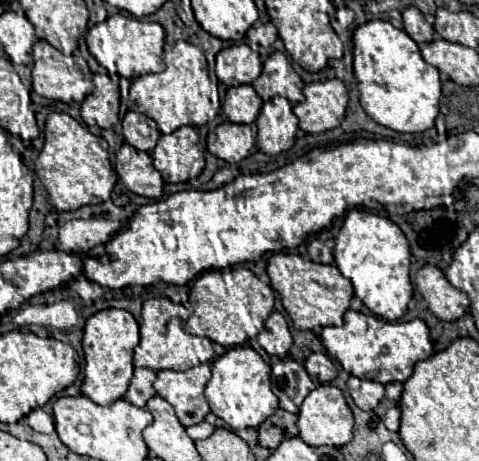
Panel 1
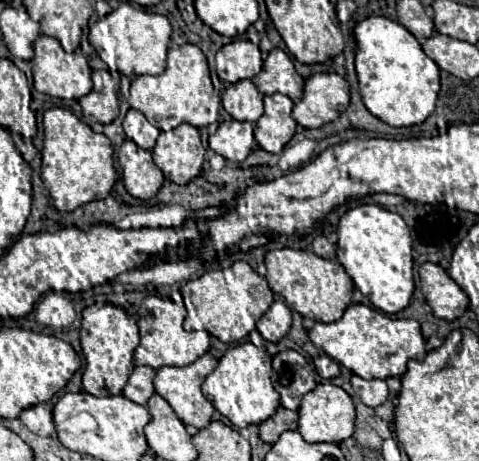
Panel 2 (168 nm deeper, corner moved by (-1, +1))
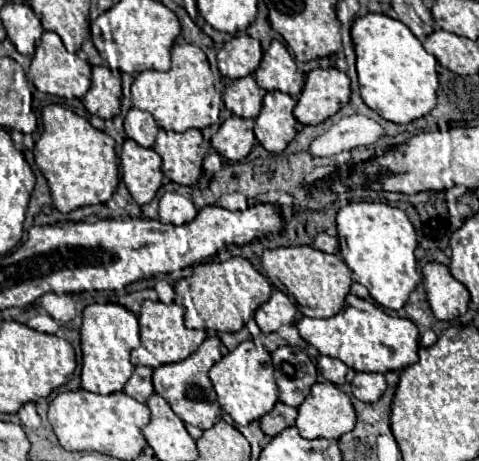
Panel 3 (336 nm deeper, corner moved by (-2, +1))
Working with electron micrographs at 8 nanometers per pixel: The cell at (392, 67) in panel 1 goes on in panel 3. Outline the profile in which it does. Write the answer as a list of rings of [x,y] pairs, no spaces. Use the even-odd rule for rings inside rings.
[[[366,14],[354,20],[352,24],[352,42],[356,50],[356,70],[360,80],[360,94],[366,106],[378,112],[384,120],[396,124],[408,124],[416,118],[426,116],[436,106],[436,88],[438,88],[438,74],[436,74],[436,58],[424,50],[420,40],[404,26],[400,20],[394,20],[386,14]]]

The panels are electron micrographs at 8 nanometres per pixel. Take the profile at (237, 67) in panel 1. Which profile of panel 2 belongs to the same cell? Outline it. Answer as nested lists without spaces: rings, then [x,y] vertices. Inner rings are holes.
[[[235,40],[217,52],[217,76],[227,82],[239,82],[259,74],[263,66],[261,52],[249,40]]]

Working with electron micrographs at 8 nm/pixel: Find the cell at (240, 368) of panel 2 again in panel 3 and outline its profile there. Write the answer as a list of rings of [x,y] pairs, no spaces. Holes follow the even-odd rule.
[[[252,340],[242,342],[210,368],[210,380],[218,394],[220,406],[232,416],[236,424],[250,424],[268,414],[278,402],[278,386],[274,382],[274,365],[266,348],[256,348]]]

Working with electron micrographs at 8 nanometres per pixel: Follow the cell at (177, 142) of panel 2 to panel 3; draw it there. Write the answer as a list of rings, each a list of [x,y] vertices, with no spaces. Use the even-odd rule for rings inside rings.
[[[190,128],[182,134],[160,130],[154,150],[162,158],[162,172],[168,180],[194,186],[202,172],[202,160],[208,152],[200,130]]]

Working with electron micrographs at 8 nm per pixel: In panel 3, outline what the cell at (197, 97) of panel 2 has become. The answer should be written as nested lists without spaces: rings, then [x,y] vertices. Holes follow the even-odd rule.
[[[176,44],[172,48],[172,68],[168,72],[144,70],[131,85],[132,104],[154,116],[164,130],[184,132],[188,128],[206,128],[218,122],[223,106],[222,94],[214,88],[212,70],[206,54],[194,44]]]

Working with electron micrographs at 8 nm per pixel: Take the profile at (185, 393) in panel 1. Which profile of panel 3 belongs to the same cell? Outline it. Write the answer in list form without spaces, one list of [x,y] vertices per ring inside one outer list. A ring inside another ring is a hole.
[[[218,336],[206,338],[200,348],[188,356],[186,360],[174,362],[174,364],[164,364],[160,368],[154,370],[152,374],[152,382],[154,382],[154,390],[156,394],[160,394],[170,408],[174,410],[174,414],[192,426],[198,426],[200,430],[208,430],[216,424],[216,418],[220,414],[220,404],[218,404],[218,396],[214,392],[214,386],[208,378],[208,370],[222,358],[222,342]]]

